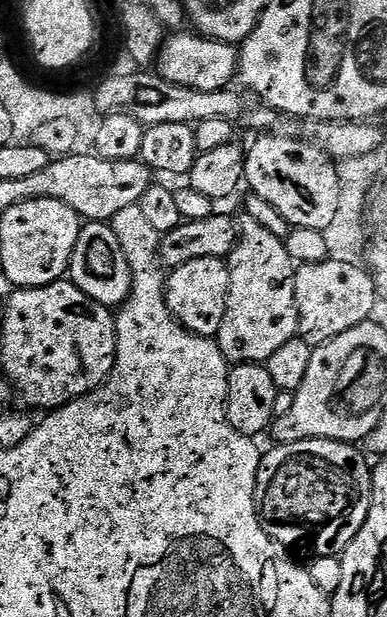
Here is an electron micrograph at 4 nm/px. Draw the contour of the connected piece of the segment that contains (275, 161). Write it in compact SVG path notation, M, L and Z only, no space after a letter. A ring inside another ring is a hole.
M266 133L258 139L254 144L251 145L250 151L245 152L244 158L246 160L246 177L244 180L245 186L249 188L251 192L260 197L264 197L264 201L268 201L268 205L272 205L280 212L287 221L290 222L291 228L303 227L304 229L316 229L317 231L326 232L328 227L332 225L332 221L336 218L336 209L339 208L340 202L340 179L337 177L338 163L335 162L333 158L330 157L328 152L320 148L314 142L311 142L309 138L306 137L285 137L286 139L281 139L281 134L278 133Z

